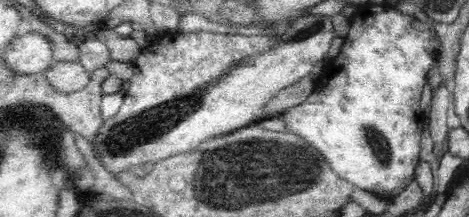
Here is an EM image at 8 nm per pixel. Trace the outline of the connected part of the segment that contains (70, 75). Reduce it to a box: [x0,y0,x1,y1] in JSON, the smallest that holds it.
[46,58,92,92]

